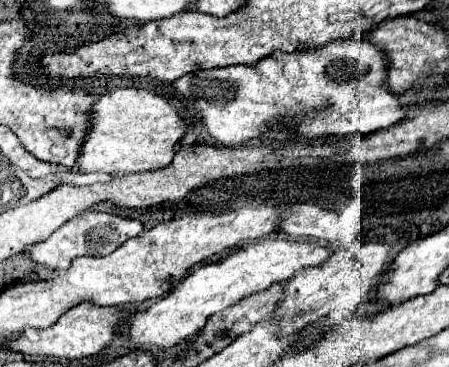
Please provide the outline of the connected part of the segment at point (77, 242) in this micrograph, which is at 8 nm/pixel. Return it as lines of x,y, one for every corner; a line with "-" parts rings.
84,211
82,215
76,215
70,221
66,221
62,227
58,227
46,241
36,243
30,251
30,257
36,263
42,263
50,269
66,271
70,267
72,259
82,257
82,255
90,255
90,257
110,255
128,239
138,237
142,233
142,229
144,227
138,219
124,219
124,217
116,217
116,215
100,213
100,211

